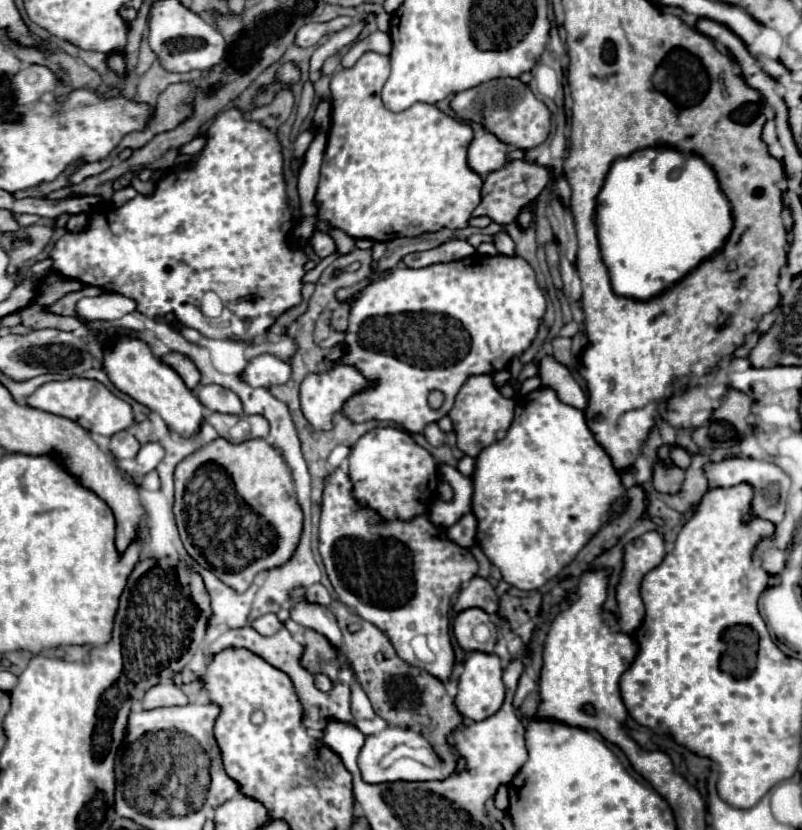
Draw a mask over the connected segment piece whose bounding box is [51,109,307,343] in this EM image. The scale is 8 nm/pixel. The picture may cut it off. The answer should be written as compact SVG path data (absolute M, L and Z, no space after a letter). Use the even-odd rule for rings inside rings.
M227 109L219 113L207 131L207 145L199 153L197 161L193 165L175 165L167 169L161 179L155 185L155 191L151 195L137 195L129 203L125 203L121 209L113 209L111 203L99 205L89 217L89 225L83 231L71 233L65 231L53 245L51 259L53 259L53 271L61 273L63 277L77 279L83 285L95 285L103 291L115 291L125 297L131 297L137 301L137 311L141 311L147 317L163 317L167 313L173 313L183 325L197 329L201 335L211 337L211 339L231 339L231 341L253 341L253 337L267 333L267 329L273 325L273 321L287 309L295 307L301 303L301 277L305 275L303 265L307 263L307 253L295 243L289 243L289 235L293 229L293 217L291 209L287 205L287 195L285 195L285 183L283 183L283 155L281 155L281 145L277 141L277 135L269 129L263 129L255 121L245 121L241 111L237 109ZM207 291L213 291L219 295L223 301L223 313L217 319L207 319L201 313L201 299Z

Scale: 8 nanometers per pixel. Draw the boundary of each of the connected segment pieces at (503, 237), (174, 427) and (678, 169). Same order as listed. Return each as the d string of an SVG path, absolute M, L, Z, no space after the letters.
M505 231L495 235L495 247L501 255L513 255L513 251L515 251L515 243L511 241L511 237Z
M117 339L111 351L105 351L105 371L111 383L125 395L133 397L137 403L147 405L155 411L171 431L177 431L185 437L191 437L199 431L201 423L205 421L205 409L201 401L189 391L183 379L169 367L163 365L161 359L153 357L149 345L141 339Z
M643 149L631 157L617 159L597 199L597 233L601 255L611 275L615 293L637 301L651 299L681 281L701 261L717 253L733 227L731 205L719 189L713 169L701 157L683 159L675 149Z

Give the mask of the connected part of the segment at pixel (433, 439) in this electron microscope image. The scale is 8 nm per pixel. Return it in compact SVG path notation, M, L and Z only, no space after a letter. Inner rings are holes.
M431 423L431 425L427 425L427 429L425 429L425 439L433 445L433 447L439 447L439 445L443 445L443 441L445 441L445 433L441 433L441 429L437 427L437 423Z

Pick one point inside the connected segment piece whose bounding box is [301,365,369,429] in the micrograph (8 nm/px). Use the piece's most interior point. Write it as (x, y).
(320, 396)

